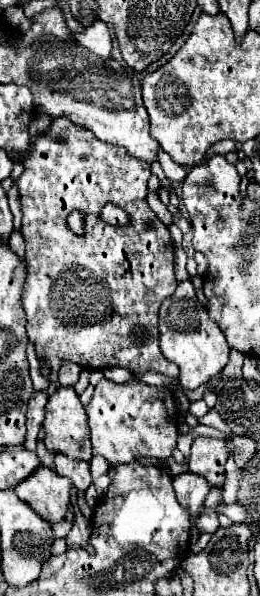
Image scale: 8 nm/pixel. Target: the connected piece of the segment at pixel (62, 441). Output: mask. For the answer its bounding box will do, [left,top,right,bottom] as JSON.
[43,386,93,462]

